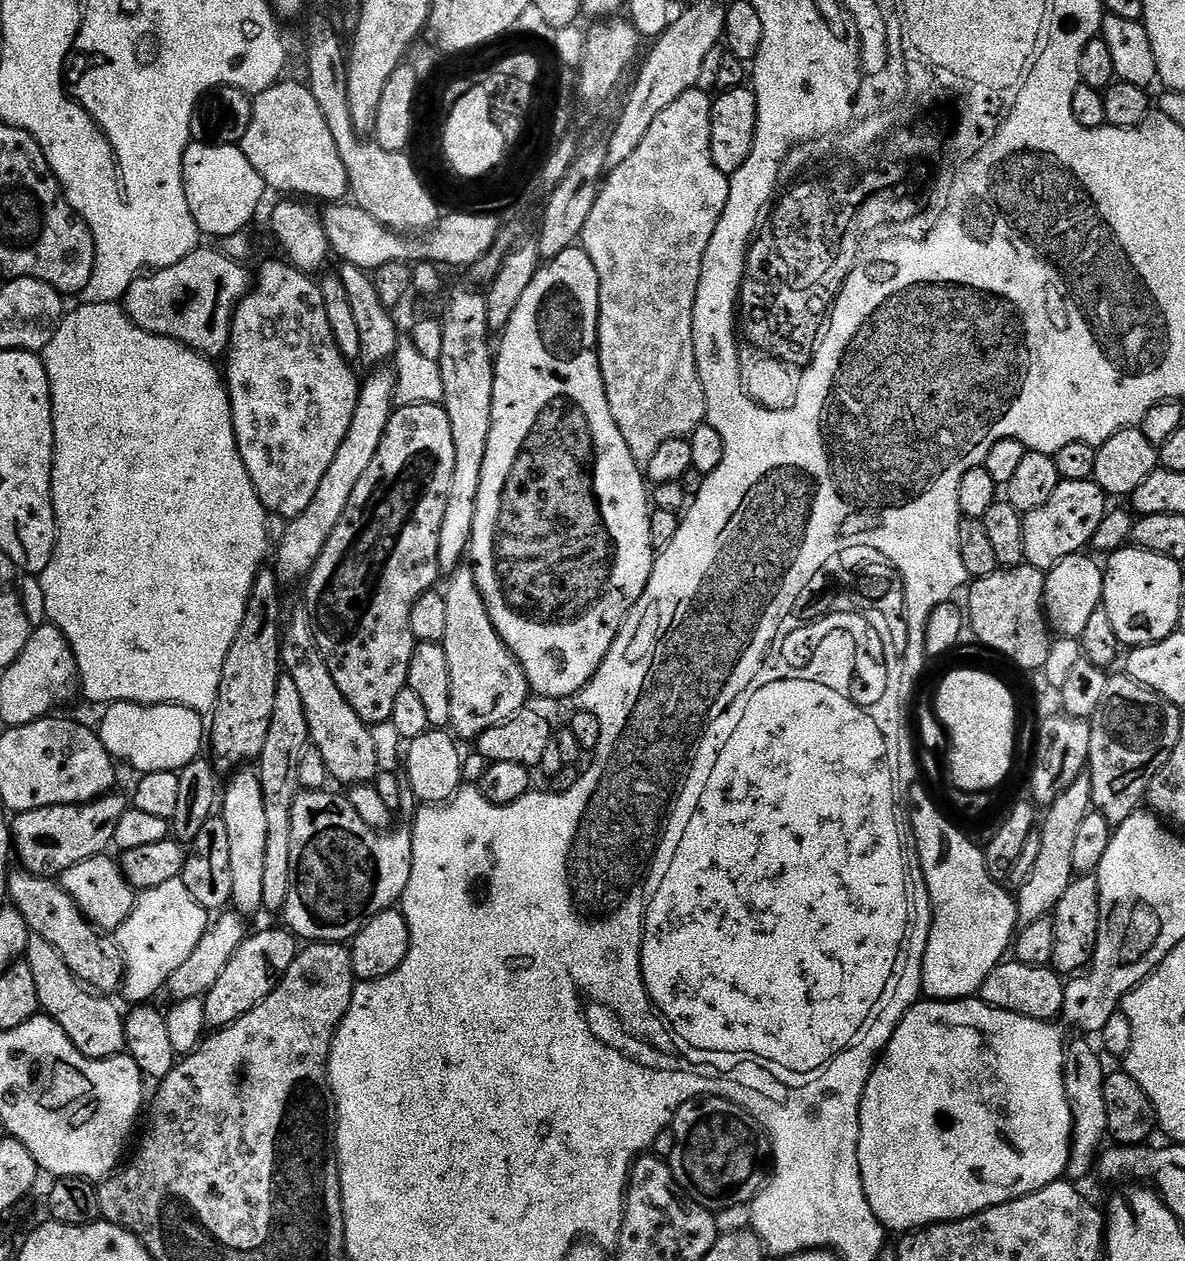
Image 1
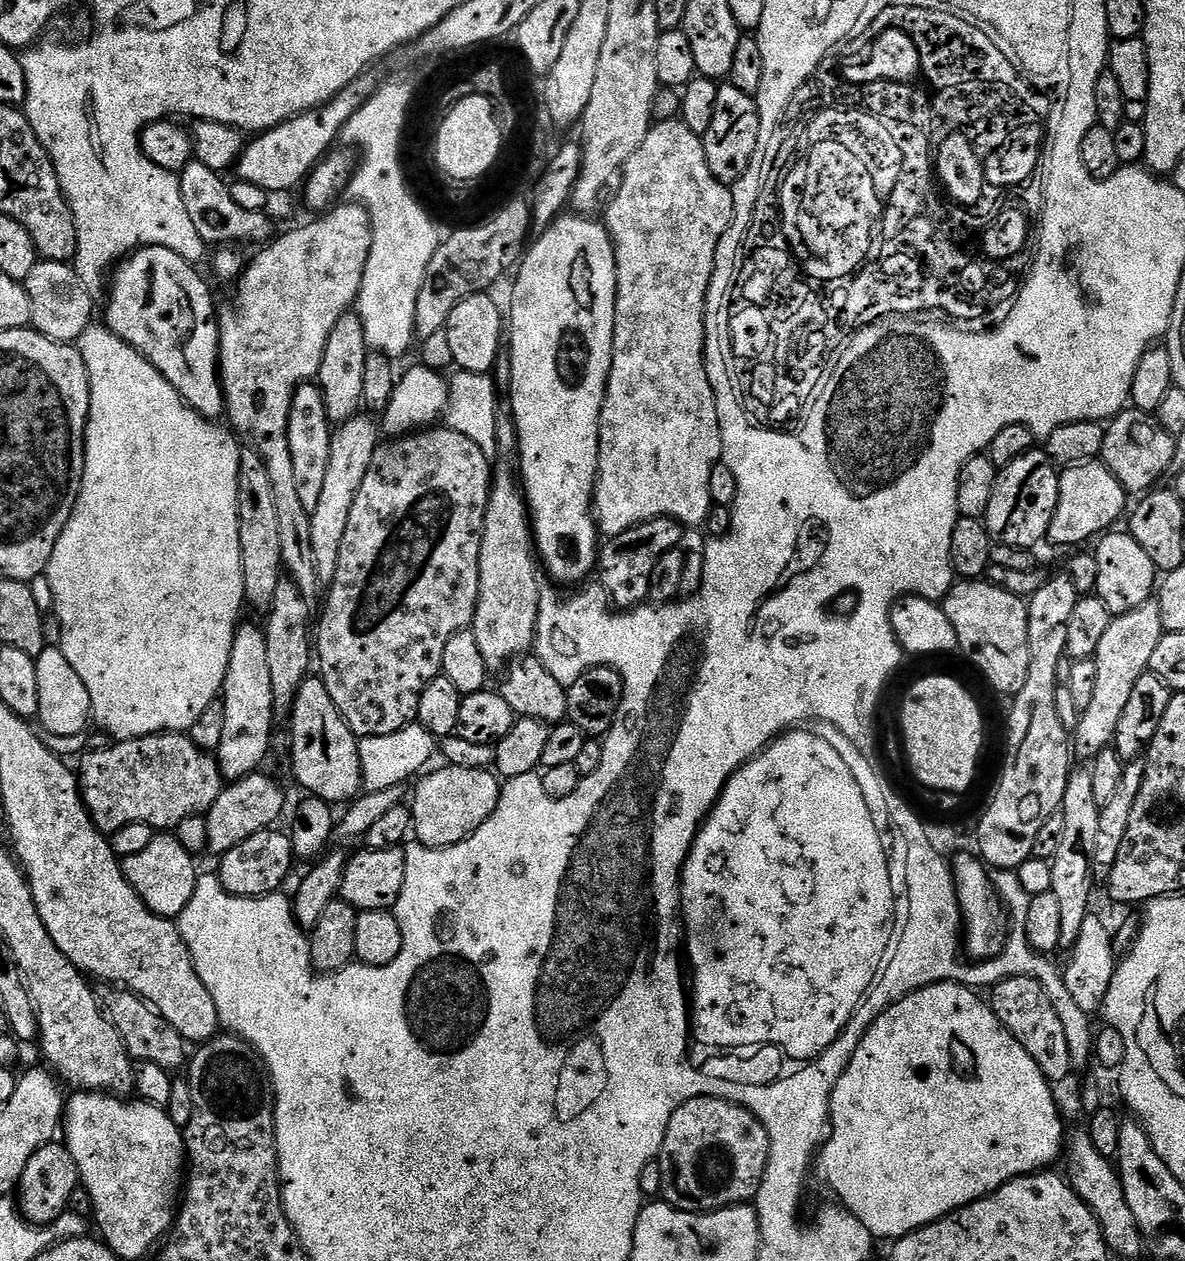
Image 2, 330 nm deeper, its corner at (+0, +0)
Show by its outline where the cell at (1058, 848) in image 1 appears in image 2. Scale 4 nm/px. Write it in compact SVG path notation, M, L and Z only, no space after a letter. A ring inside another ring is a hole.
M1149 602L1129 612L1113 615L1094 657L1098 666L1098 678L1094 678L1094 698L1090 698L1090 706L1081 711L1078 730L1074 733L1074 752L1079 759L1081 756L1084 762L1091 761L1115 741L1118 722L1126 711L1130 693L1138 678L1151 669L1154 650L1158 650L1158 642L1165 634L1159 603Z

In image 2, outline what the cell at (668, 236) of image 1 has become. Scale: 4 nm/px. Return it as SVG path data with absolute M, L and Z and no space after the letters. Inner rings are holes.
M679 118L661 120L653 123L651 130L646 134L646 142L642 142L642 146L638 146L638 150L634 150L634 154L630 154L630 158L625 162L624 171L620 177L620 188L608 201L607 212L606 227L609 234L612 235L612 245L616 250L616 317L614 318L612 365L600 415L600 453L598 454L596 491L594 493L596 526L605 537L611 538L663 516L668 516L671 520L678 520L685 526L703 525L714 507L712 502L714 466L721 463L724 455L718 406L704 361L706 294L710 290L710 278L716 269L714 254L718 254L718 242L722 242L722 234L726 234L734 214L732 189L718 178L714 178L714 174L710 174L710 166L706 162L706 150L701 136L694 134L694 130L690 130L690 126L686 126Z

